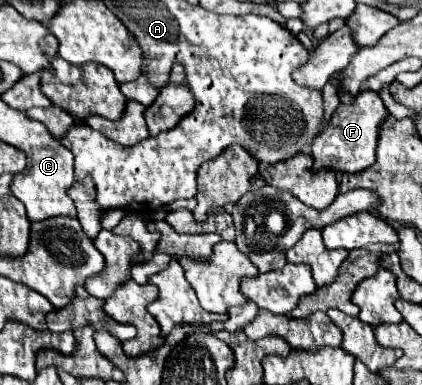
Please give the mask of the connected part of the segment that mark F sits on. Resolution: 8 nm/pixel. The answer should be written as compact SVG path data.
M365 89L357 95L353 105L339 105L329 123L323 127L321 135L313 141L313 159L315 169L329 169L337 173L357 173L365 167L371 167L375 159L375 143L377 143L377 129L381 119L385 119L387 109L381 103L379 95Z

